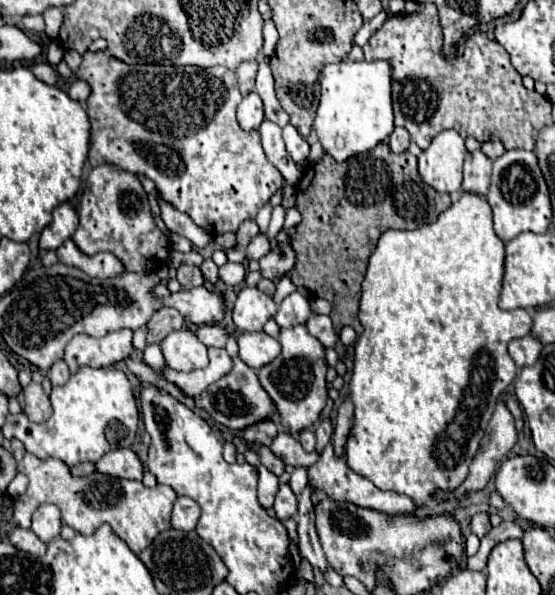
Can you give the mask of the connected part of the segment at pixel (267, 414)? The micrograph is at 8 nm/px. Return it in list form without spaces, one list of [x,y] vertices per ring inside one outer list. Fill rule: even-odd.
[[[229,338],[227,342],[227,352],[233,358],[233,370],[221,378],[221,386],[211,386],[209,390],[205,390],[205,394],[195,396],[193,402],[197,408],[205,410],[209,414],[209,418],[215,424],[227,426],[231,430],[245,430],[247,426],[259,424],[263,420],[275,420],[277,416],[277,408],[273,404],[273,400],[267,396],[267,392],[263,390],[263,386],[259,384],[259,378],[255,374],[253,368],[249,368],[237,354],[237,342],[235,338]]]

